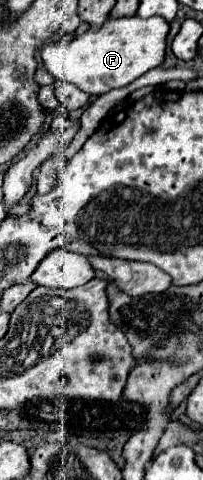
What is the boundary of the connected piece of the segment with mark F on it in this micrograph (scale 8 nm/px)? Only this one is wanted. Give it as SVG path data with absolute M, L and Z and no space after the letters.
M161 16L139 18L109 18L99 28L89 28L73 40L59 40L45 44L41 48L41 60L45 70L61 82L69 82L85 90L89 96L101 96L113 88L123 88L163 64L165 46L167 46L169 24Z

